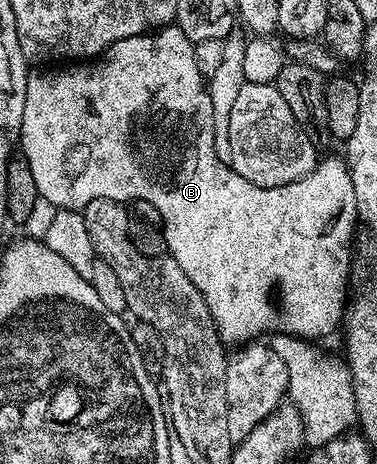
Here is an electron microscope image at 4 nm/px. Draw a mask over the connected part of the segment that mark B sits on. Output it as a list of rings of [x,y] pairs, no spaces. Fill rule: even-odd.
[[[173,23],[165,25],[163,29],[159,31],[153,31],[150,33],[143,33],[142,35],[134,35],[130,39],[118,39],[118,43],[114,43],[108,49],[104,50],[100,54],[98,59],[89,60],[87,63],[72,63],[67,67],[52,67],[49,73],[43,73],[43,68],[32,67],[29,68],[28,78],[26,79],[26,107],[22,107],[22,127],[20,128],[20,140],[18,142],[19,148],[22,150],[22,156],[28,161],[30,165],[31,174],[34,175],[35,186],[39,193],[39,200],[41,202],[49,201],[52,207],[56,209],[78,209],[83,211],[86,207],[86,203],[91,203],[93,199],[114,199],[121,203],[129,203],[128,201],[145,201],[148,205],[153,205],[156,208],[156,213],[159,224],[164,230],[164,238],[168,244],[168,253],[178,263],[178,267],[182,267],[182,271],[186,271],[186,275],[190,275],[190,283],[194,283],[194,287],[198,287],[198,291],[202,291],[202,299],[206,299],[206,307],[210,307],[210,315],[214,319],[216,324],[216,330],[220,336],[221,341],[225,346],[232,347],[232,345],[240,345],[236,347],[244,347],[249,344],[253,339],[260,339],[263,333],[265,335],[271,334],[273,330],[277,328],[276,324],[281,321],[283,332],[292,334],[294,337],[303,339],[315,339],[314,337],[328,337],[332,332],[341,328],[344,320],[344,311],[346,308],[346,302],[348,300],[348,283],[350,280],[350,274],[352,272],[352,266],[354,264],[354,244],[352,245],[352,232],[355,231],[356,225],[358,229],[358,218],[356,215],[356,196],[354,195],[354,183],[350,179],[350,171],[348,170],[348,162],[343,156],[340,157],[328,157],[325,159],[317,160],[314,171],[310,171],[310,175],[306,175],[302,179],[297,181],[291,181],[285,185],[279,185],[278,187],[270,187],[269,189],[261,189],[254,187],[246,179],[242,179],[242,175],[238,175],[232,170],[231,164],[227,161],[220,161],[216,158],[216,148],[214,147],[214,107],[210,103],[210,95],[208,94],[208,87],[206,84],[206,78],[203,77],[198,71],[197,64],[195,63],[195,47],[194,42],[180,30],[180,26]],[[272,285],[277,285],[280,288],[280,317],[276,314],[276,309],[271,305],[268,300],[272,297]]]

